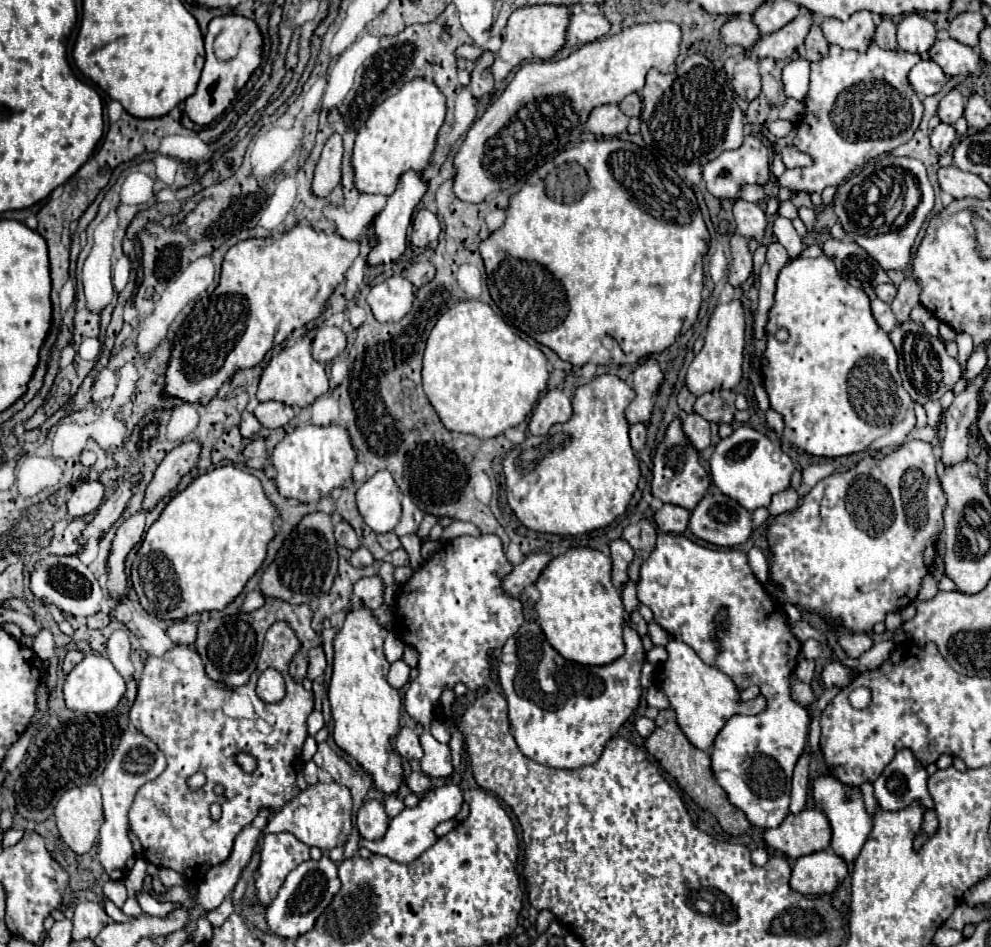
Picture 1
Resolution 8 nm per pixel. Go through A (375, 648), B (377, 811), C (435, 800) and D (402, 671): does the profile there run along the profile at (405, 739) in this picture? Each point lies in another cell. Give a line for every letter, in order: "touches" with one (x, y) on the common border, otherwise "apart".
A: touches (394, 744)
B: apart
C: apart
D: apart

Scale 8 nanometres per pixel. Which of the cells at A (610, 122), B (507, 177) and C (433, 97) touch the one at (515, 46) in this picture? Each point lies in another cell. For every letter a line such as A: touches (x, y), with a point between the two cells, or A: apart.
A: apart
B: touches (533, 59)
C: apart

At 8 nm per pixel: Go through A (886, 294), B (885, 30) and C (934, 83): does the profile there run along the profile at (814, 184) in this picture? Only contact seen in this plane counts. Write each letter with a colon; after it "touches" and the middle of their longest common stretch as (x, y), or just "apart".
A: apart
B: touches (885, 48)
C: touches (909, 81)

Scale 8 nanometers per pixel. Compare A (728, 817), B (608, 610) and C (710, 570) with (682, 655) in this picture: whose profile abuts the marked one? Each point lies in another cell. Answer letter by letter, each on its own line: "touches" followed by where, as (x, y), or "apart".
A: touches (685, 734)
B: apart
C: touches (707, 664)

